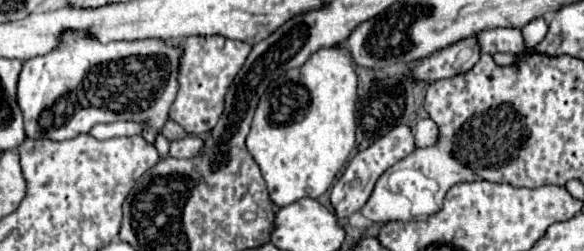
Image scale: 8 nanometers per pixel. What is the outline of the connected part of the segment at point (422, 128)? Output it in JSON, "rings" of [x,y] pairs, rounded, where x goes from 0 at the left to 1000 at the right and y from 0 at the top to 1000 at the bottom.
{"rings":[[[736,470],[719,478],[709,510],[709,542],[712,542],[712,582],[719,590],[743,582],[743,566],[750,566],[750,502],[743,502],[743,478]]]}

